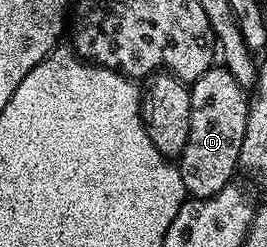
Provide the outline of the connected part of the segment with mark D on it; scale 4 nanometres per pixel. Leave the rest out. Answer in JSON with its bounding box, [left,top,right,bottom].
[176,68,250,198]

